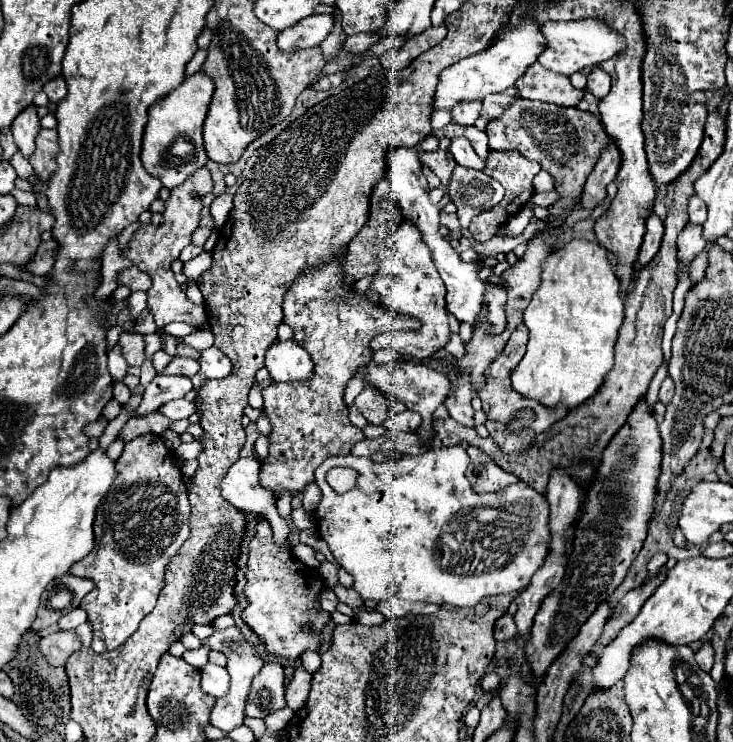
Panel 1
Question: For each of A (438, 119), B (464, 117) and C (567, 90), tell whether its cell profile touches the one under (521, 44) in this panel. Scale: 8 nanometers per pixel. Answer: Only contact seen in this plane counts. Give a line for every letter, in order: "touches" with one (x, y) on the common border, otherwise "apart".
A: touches (442, 109)
B: touches (466, 101)
C: touches (524, 71)

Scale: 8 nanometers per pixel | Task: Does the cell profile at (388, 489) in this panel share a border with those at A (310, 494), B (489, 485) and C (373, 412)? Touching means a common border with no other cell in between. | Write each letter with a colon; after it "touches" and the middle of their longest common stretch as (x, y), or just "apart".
A: touches (320, 496)
B: touches (484, 492)
C: apart

